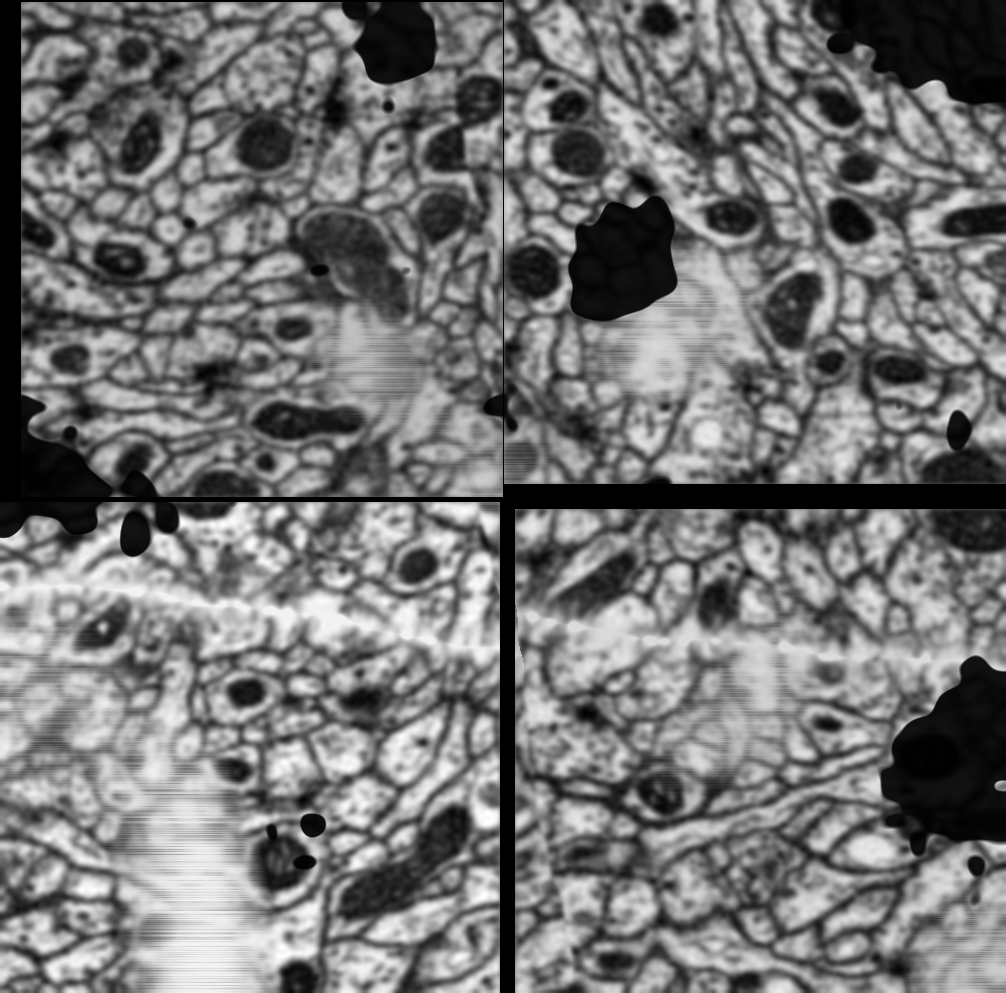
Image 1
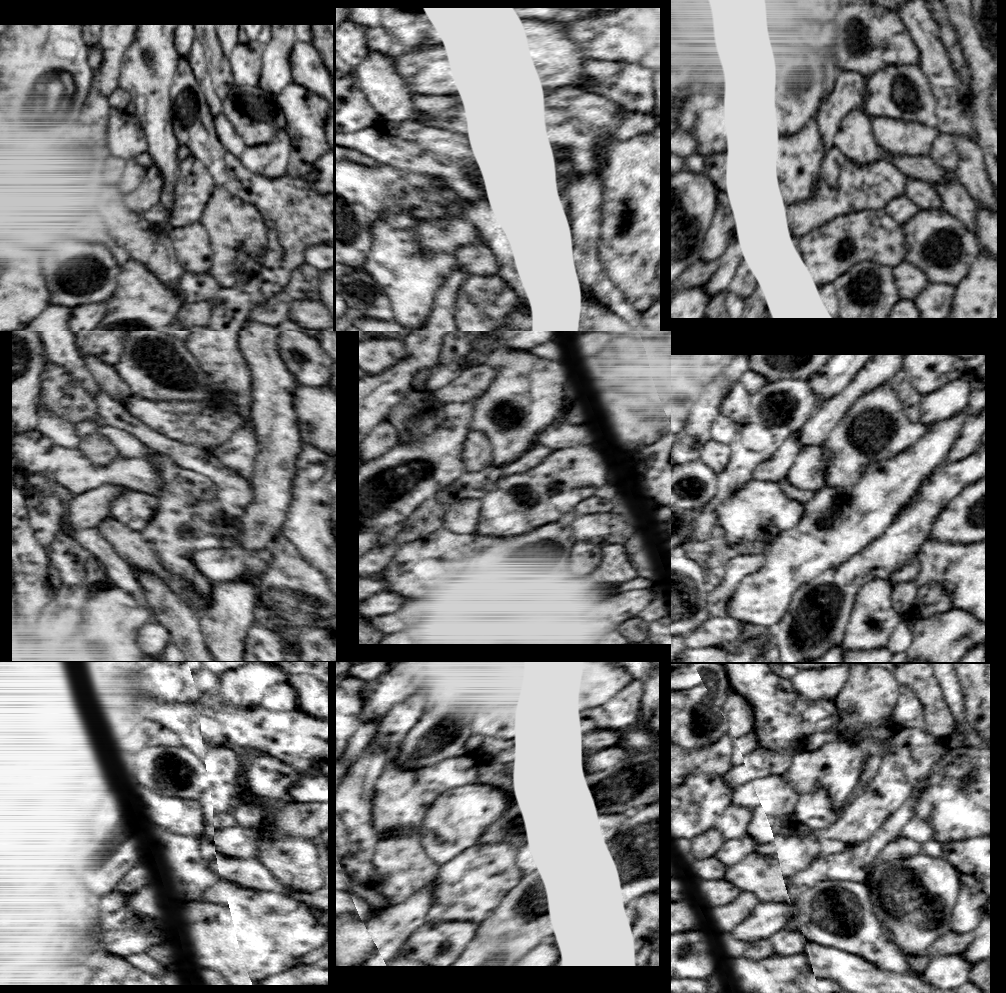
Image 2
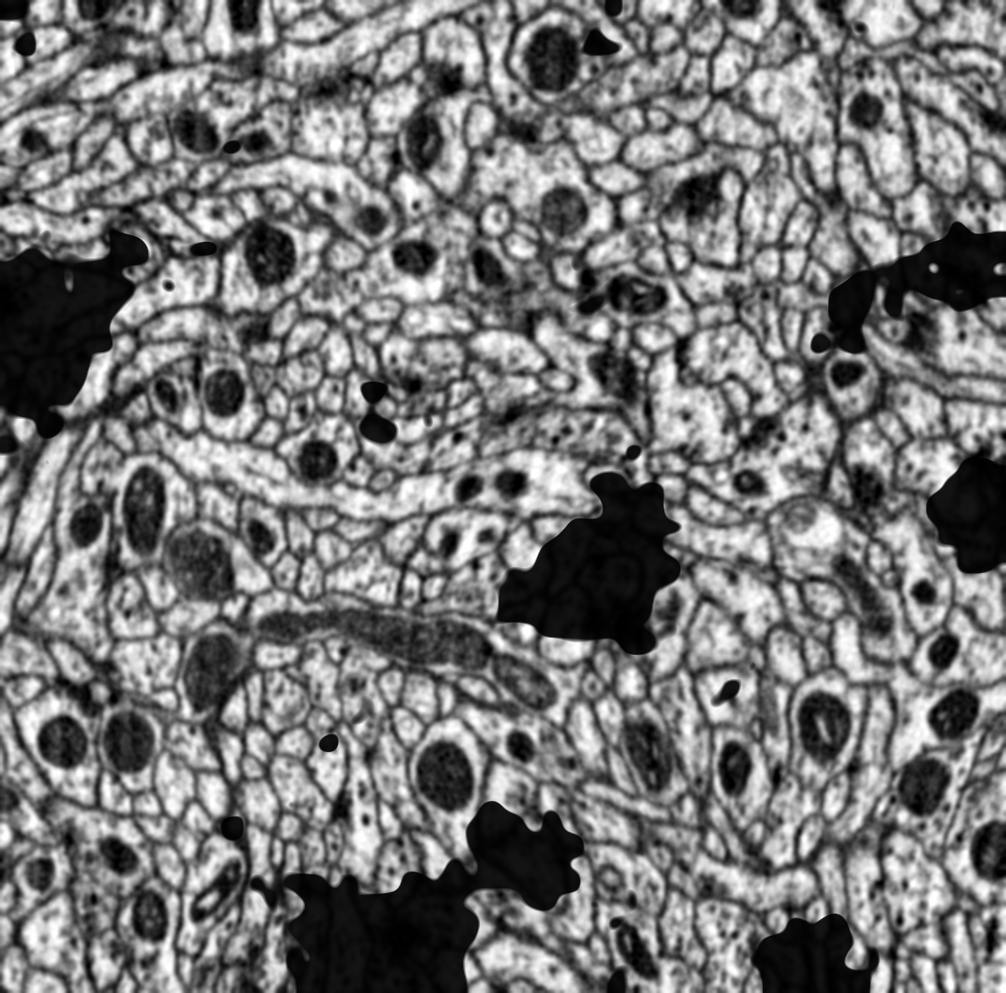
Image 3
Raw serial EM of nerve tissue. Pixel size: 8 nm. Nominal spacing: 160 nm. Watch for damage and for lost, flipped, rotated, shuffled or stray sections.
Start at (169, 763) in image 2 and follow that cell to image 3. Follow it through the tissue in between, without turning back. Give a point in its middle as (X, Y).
(407, 726)

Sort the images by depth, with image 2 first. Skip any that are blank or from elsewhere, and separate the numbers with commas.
2, 1, 3

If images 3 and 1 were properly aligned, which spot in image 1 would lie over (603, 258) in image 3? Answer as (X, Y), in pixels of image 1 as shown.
(765, 558)

